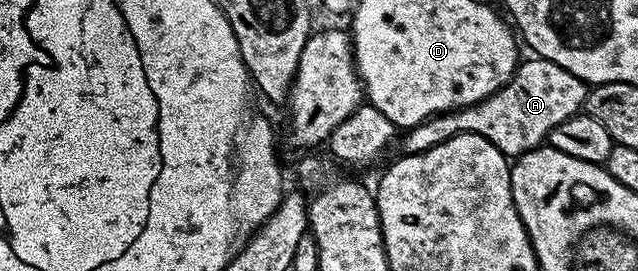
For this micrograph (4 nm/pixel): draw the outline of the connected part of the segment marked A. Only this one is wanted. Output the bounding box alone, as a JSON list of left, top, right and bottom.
[399,56,587,156]

